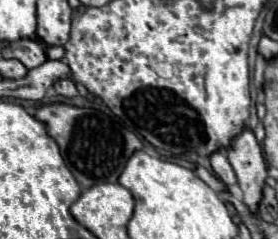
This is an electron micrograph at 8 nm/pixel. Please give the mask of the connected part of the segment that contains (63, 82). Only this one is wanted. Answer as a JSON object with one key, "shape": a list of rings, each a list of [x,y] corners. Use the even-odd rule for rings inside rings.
{"shape":[[[59,79],[53,87],[55,87],[55,91],[59,95],[65,95],[65,97],[75,97],[77,95],[77,89],[75,89],[73,79]]]}

